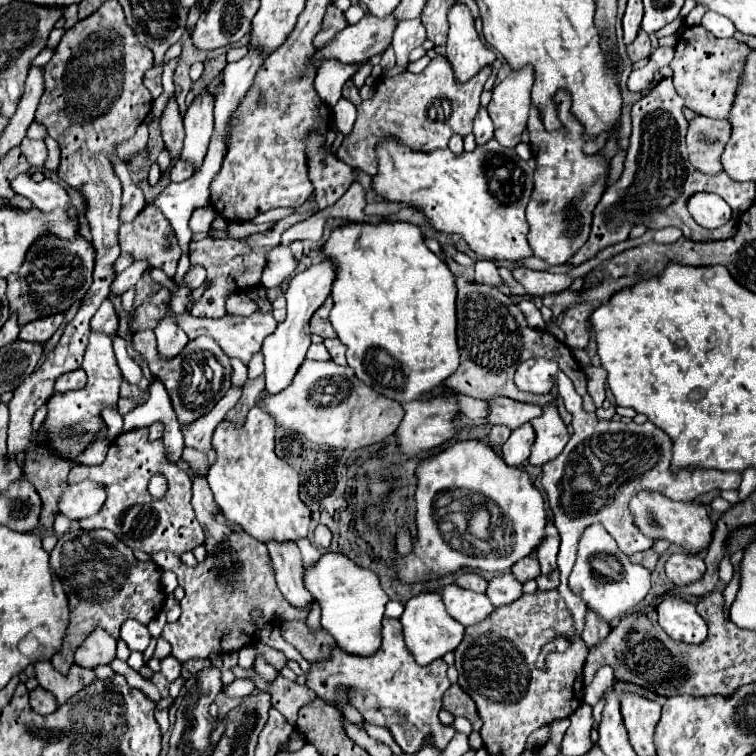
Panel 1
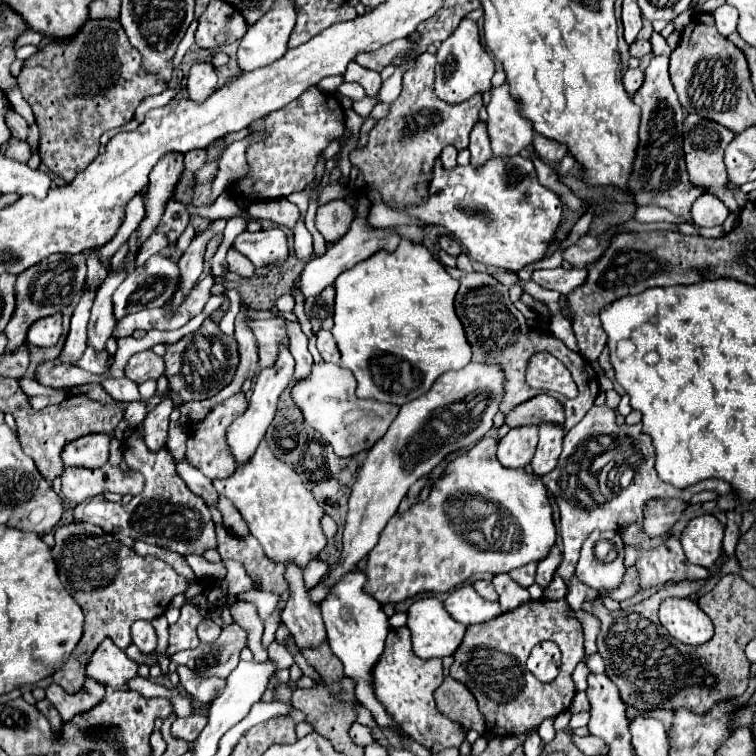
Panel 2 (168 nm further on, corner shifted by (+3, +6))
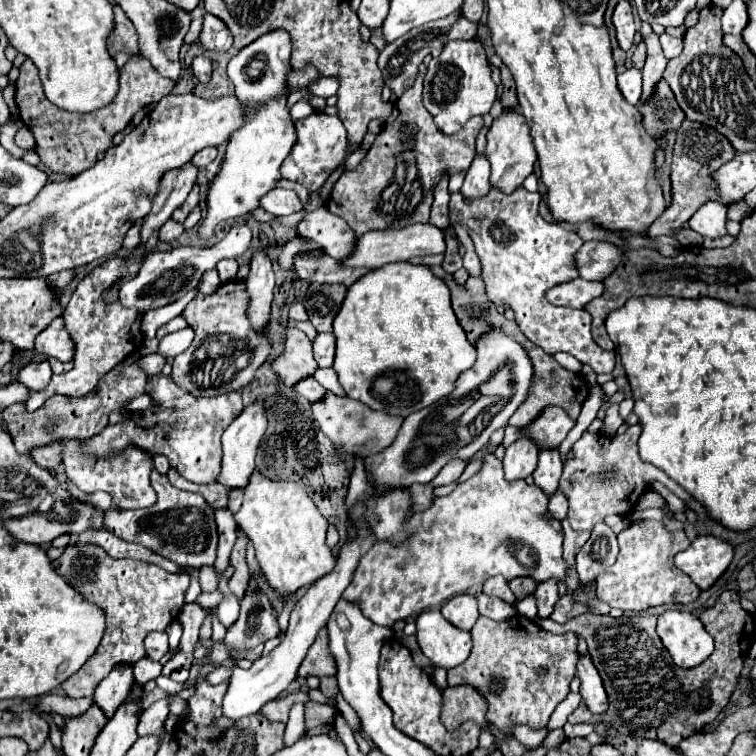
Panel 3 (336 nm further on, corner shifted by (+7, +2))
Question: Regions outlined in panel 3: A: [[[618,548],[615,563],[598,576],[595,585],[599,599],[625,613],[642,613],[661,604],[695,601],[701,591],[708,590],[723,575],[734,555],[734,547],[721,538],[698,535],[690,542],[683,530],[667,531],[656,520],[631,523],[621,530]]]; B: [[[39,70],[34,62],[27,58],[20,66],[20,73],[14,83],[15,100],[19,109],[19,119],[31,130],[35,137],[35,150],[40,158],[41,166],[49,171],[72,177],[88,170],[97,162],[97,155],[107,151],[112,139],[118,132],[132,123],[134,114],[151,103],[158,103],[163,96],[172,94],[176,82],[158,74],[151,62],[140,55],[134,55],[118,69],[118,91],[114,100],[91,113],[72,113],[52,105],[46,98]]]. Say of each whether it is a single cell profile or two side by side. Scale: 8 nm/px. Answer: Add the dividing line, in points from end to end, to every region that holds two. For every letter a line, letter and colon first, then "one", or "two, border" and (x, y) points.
A: two, border (691, 543), (673, 558), (673, 562), (702, 590)
B: one

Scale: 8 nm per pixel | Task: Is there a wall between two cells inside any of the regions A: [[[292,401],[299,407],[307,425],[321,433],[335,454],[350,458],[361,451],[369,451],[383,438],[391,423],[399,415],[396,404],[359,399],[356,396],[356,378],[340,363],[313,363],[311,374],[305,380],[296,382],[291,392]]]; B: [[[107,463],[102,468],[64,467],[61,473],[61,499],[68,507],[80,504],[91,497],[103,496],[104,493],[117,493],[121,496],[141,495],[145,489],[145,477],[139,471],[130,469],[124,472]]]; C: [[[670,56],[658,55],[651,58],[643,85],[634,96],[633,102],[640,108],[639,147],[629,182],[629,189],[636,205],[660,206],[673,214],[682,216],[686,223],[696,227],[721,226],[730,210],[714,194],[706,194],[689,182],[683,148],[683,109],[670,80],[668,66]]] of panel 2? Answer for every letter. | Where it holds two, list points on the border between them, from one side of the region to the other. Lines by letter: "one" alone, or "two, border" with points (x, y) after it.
A: one
B: one
C: two, border (702, 191), (690, 205), (689, 216), (693, 223)

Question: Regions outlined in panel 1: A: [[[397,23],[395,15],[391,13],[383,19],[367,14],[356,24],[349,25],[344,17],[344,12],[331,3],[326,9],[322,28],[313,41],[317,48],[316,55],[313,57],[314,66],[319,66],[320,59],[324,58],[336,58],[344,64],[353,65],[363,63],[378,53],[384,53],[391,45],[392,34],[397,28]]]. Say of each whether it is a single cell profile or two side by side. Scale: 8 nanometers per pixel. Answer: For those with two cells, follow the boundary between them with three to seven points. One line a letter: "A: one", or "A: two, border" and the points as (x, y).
A: two, border (348, 25), (332, 38), (317, 49)

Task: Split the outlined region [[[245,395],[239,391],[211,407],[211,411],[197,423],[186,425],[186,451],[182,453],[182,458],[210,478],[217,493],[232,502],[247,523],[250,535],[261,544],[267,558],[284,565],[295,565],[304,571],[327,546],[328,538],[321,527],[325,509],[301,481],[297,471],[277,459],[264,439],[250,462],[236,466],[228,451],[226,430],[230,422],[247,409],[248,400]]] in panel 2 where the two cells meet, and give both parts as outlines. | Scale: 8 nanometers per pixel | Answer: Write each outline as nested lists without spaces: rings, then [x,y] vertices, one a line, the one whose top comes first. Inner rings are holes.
[[[239,391],[236,395],[232,395],[224,402],[211,407],[206,415],[197,423],[186,425],[187,441],[186,451],[182,453],[182,458],[189,462],[193,468],[201,471],[204,476],[212,481],[216,479],[230,478],[234,474],[236,466],[231,454],[228,451],[226,441],[226,430],[239,415],[244,414],[248,406],[248,400],[243,392]]]
[[[262,440],[250,462],[235,469],[230,478],[213,480],[217,493],[228,498],[247,523],[250,535],[259,541],[265,556],[273,562],[295,565],[304,571],[327,546],[321,518],[326,514],[290,465],[277,459],[266,440]]]

